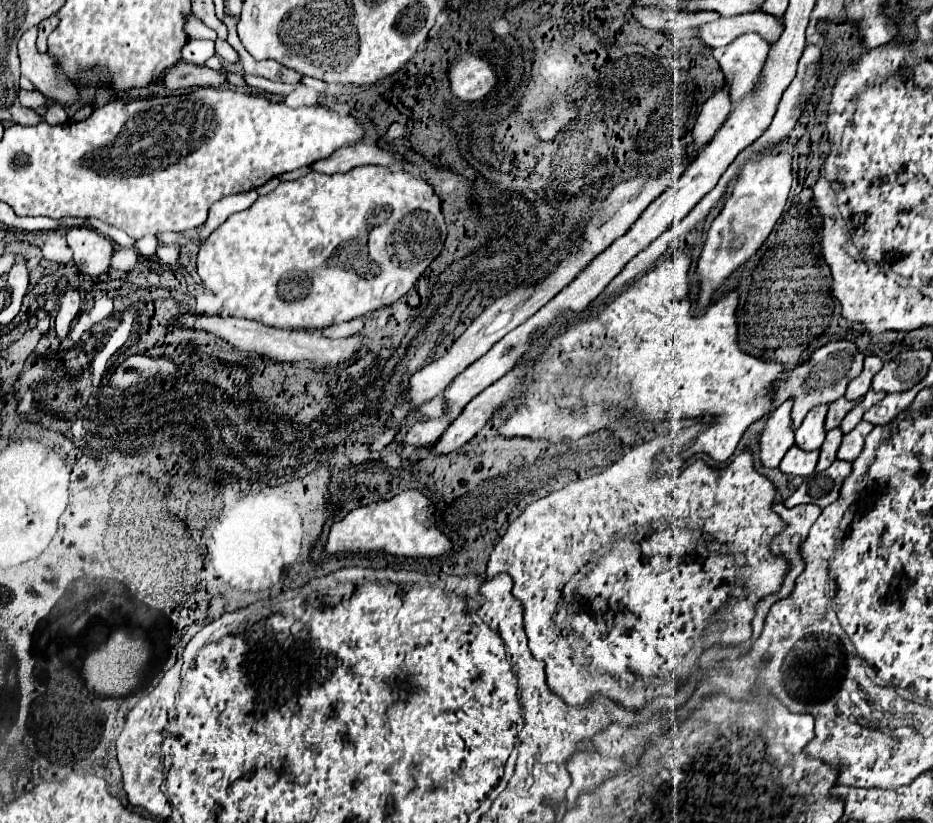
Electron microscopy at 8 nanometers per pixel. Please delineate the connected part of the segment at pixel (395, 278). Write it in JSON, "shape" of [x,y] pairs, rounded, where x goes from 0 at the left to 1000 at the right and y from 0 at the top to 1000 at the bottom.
{"shape":[[[382,202],[371,211],[356,211],[356,214],[332,209],[319,219],[300,221],[296,231],[287,233],[285,238],[279,238],[266,255],[249,260],[249,265],[244,265],[240,275],[234,275],[212,306],[212,335],[217,338],[221,350],[225,350],[232,360],[238,362],[240,379],[244,379],[247,384],[274,389],[294,399],[343,401],[343,399],[373,391],[388,382],[401,379],[409,372],[418,372],[420,367],[431,362],[450,338],[450,333],[463,321],[463,316],[469,313],[469,309],[476,301],[476,292],[478,292],[478,272],[474,262],[472,241],[465,236],[459,221],[444,216],[439,209],[433,209],[433,207],[422,209],[414,202]]]}

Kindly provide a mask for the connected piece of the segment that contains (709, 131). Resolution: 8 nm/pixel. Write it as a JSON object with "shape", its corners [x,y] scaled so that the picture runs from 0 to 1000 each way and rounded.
{"shape":[[[776,102],[776,107],[767,109],[767,114],[755,126],[746,146],[746,153],[742,158],[744,182],[740,185],[740,190],[746,187],[752,177],[757,177],[763,170],[763,165],[767,163],[767,158],[772,158],[780,139],[782,139],[782,117],[780,117],[780,102]]]}

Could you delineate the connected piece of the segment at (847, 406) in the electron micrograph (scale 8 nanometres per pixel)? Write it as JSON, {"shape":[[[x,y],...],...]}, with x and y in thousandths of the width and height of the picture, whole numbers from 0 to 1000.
{"shape":[[[898,484],[896,488],[892,488],[892,491],[890,491],[890,498],[887,498],[887,505],[885,505],[885,522],[898,520],[900,513],[905,510],[905,505],[907,505],[917,491],[922,491],[922,486],[911,488],[911,486],[907,486],[907,484]]]}

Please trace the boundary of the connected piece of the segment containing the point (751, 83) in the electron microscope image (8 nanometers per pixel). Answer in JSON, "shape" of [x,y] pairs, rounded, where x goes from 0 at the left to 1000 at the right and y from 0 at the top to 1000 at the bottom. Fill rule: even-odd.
{"shape":[[[797,41],[778,58],[772,70],[772,83],[780,100],[785,100],[785,126],[793,124],[797,114],[804,114],[817,92],[825,66],[825,53],[812,41]]]}

